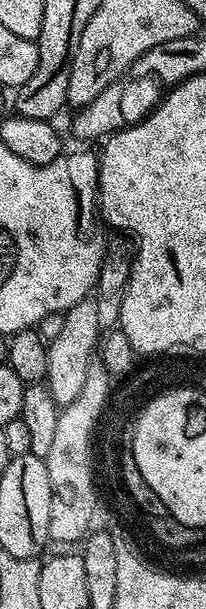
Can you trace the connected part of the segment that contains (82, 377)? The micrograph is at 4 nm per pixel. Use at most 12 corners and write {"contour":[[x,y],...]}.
{"contour":[[97,301],[64,313],[48,341],[47,387],[75,402],[103,335]]}

